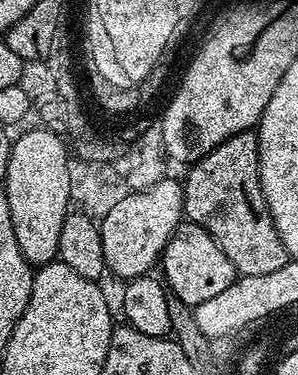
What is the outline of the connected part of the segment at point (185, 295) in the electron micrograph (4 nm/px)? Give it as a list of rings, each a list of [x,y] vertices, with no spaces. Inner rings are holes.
[[[184,222],[171,234],[167,248],[161,256],[162,267],[162,278],[170,294],[180,298],[192,309],[201,305],[201,301],[209,301],[216,293],[229,289],[229,285],[237,277],[235,267],[221,251],[221,245],[217,245],[217,241],[213,241],[213,237],[205,229],[189,222]]]

